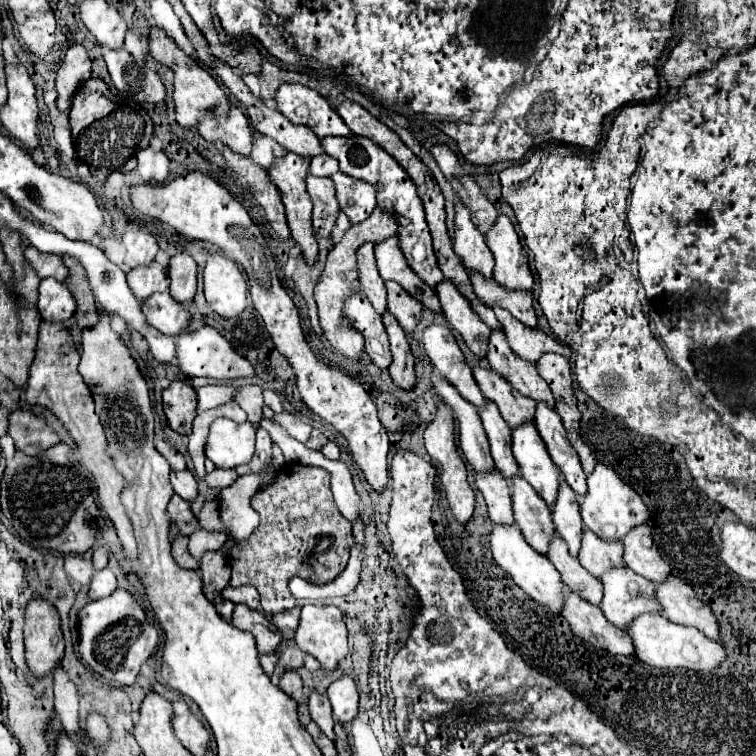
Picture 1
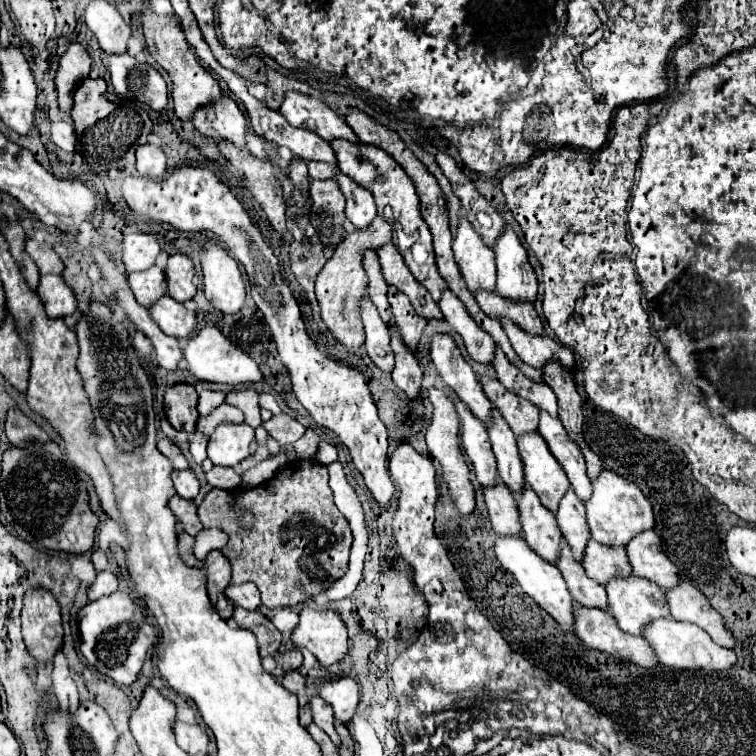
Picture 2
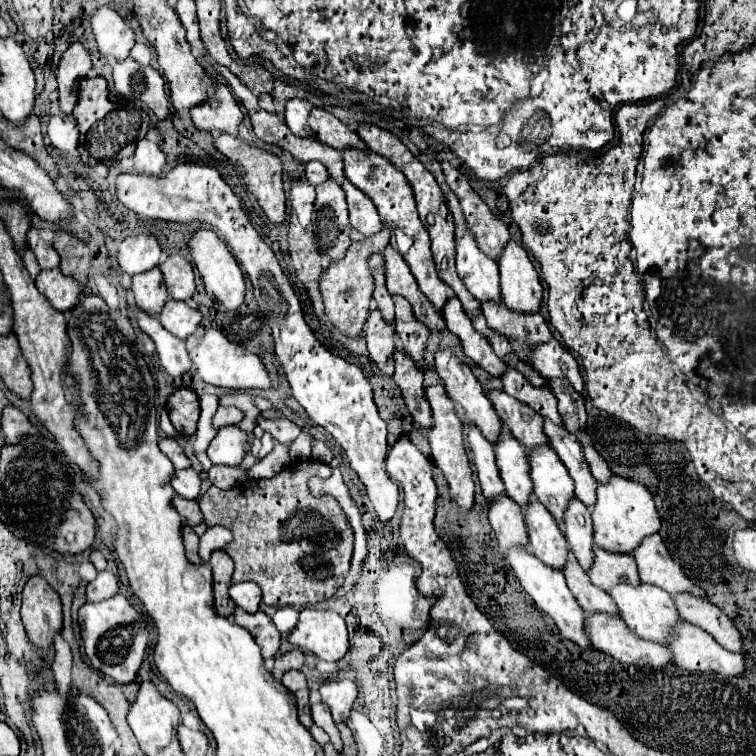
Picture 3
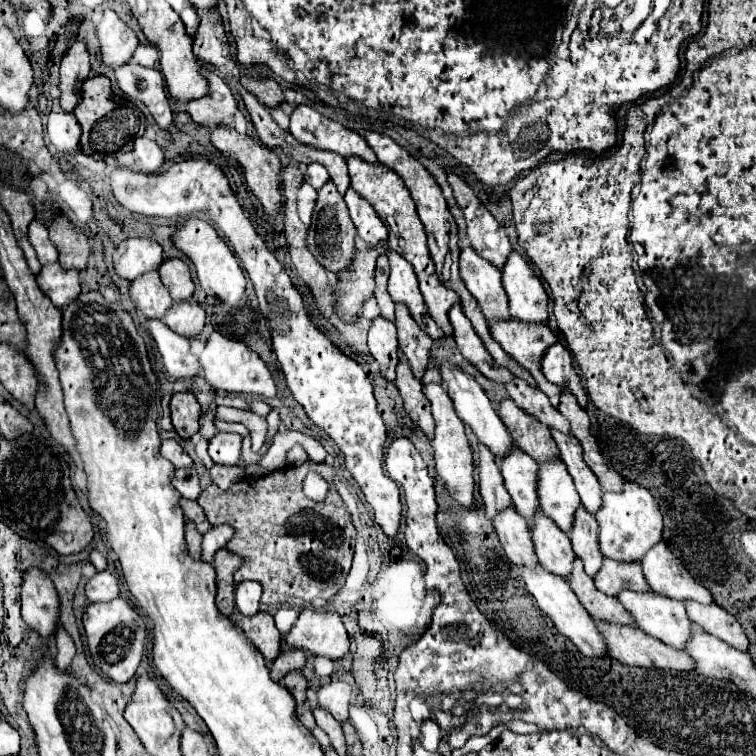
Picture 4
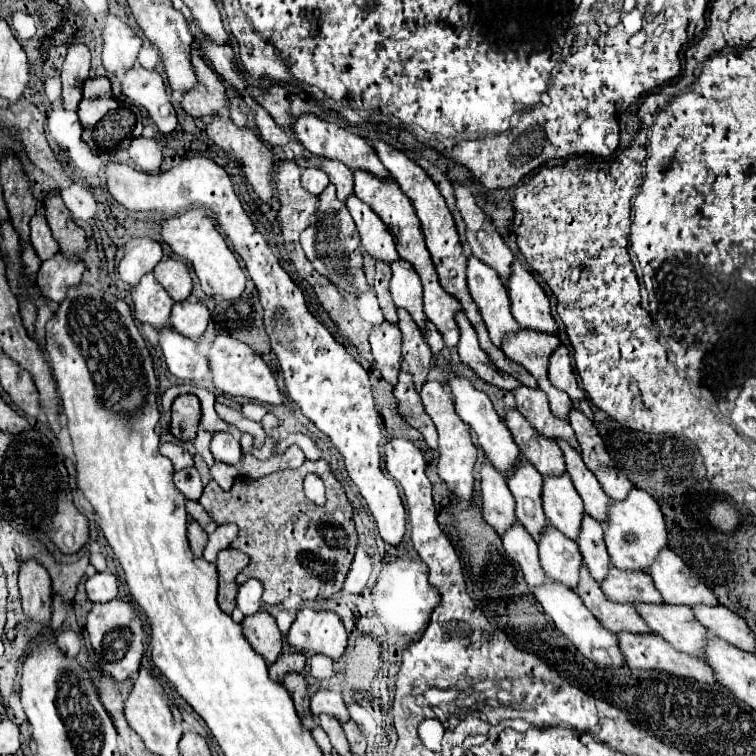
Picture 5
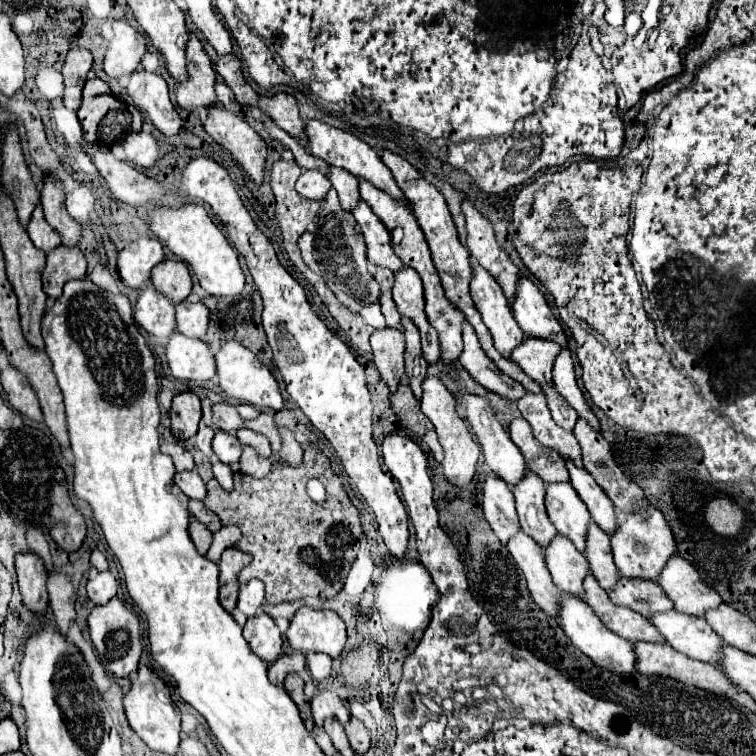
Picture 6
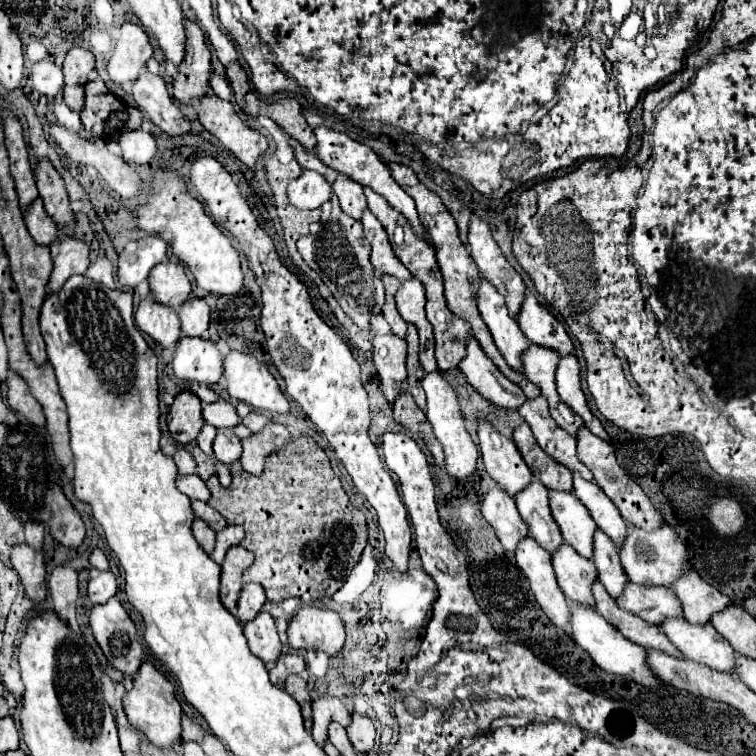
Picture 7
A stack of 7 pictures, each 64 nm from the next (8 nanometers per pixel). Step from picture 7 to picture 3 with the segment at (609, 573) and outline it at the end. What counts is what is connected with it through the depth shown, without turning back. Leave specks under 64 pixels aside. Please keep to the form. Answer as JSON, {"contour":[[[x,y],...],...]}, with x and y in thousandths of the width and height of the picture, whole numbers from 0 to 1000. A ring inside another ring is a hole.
{"contour":[[[754,661],[754,669],[746,683],[749,696],[749,714],[754,720],[754,728],[767,741],[770,751],[778,757],[783,751],[783,730],[786,730],[786,714],[783,714],[783,685],[780,675],[765,661]]]}

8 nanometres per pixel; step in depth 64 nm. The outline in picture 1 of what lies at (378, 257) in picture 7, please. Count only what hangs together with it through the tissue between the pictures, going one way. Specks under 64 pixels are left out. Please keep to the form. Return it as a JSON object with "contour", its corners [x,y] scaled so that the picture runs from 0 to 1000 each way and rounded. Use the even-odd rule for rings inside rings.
{"contour":[[[444,228],[439,238],[444,243],[452,280],[463,288],[466,296],[481,294],[484,286],[497,275],[497,251],[492,251],[492,243],[463,235],[452,228]]]}

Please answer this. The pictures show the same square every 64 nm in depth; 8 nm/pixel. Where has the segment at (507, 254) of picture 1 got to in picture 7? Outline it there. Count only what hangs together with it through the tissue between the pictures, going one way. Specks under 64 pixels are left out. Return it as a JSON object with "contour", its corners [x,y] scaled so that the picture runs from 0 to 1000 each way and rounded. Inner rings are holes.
{"contour":[[[698,392],[690,402],[688,437],[704,455],[714,455],[738,466],[738,471],[762,468],[754,444],[749,442],[743,426],[738,426],[720,402],[714,402],[706,392]]]}

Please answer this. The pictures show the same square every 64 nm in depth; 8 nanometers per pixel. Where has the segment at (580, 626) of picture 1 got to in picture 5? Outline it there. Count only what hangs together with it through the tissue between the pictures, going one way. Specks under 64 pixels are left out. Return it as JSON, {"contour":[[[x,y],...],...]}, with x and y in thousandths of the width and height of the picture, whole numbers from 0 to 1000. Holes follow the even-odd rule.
{"contour":[[[817,839],[820,857],[828,868],[833,884],[847,886],[878,886],[892,894],[915,897],[926,905],[947,905],[947,894],[942,884],[918,868],[897,862],[881,847],[873,847],[868,839]]]}

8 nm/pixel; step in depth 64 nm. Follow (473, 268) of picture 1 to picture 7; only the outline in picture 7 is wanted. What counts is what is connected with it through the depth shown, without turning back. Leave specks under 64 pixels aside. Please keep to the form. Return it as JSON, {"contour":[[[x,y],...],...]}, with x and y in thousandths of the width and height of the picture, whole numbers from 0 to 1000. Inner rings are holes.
{"contour":[[[643,370],[635,373],[630,392],[632,392],[632,410],[635,410],[646,437],[651,439],[651,447],[653,447],[661,468],[667,471],[672,484],[677,484],[683,492],[690,495],[693,487],[690,487],[688,471],[701,458],[701,452],[698,452],[698,447],[690,444],[685,426],[680,421],[675,421],[667,392],[661,392],[656,386],[656,381]]]}

